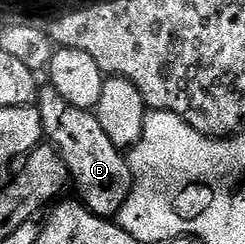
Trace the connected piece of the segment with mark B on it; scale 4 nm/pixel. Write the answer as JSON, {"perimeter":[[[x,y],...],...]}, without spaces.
{"perimeter":[[[50,88],[40,89],[37,105],[43,137],[65,160],[68,171],[73,175],[73,186],[79,189],[78,201],[95,217],[114,219],[135,182],[128,155],[116,147],[109,136],[105,136],[105,128],[101,128],[98,113],[82,110],[61,100],[58,92]]]}

